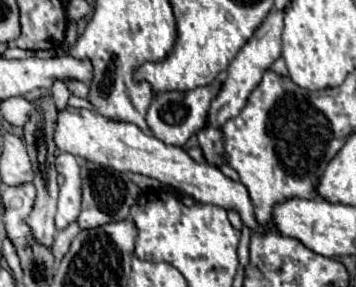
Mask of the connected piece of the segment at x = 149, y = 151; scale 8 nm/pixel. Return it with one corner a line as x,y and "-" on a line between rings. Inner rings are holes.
66,105
64,109
58,109
54,141
56,141
58,149
64,153
84,157
98,165
114,167
116,171
132,171
132,173
140,173
140,175
158,179
164,185
172,185
180,191
188,193
190,197
194,197
200,203
212,203
212,205
220,205
224,209
234,207
234,209
238,209
242,221
250,229
260,229
254,219
252,201
242,183
224,177
222,171
214,165
196,163
182,147
166,145
160,139
140,131
134,123
106,119
104,115
98,115
96,111
76,109
76,107

